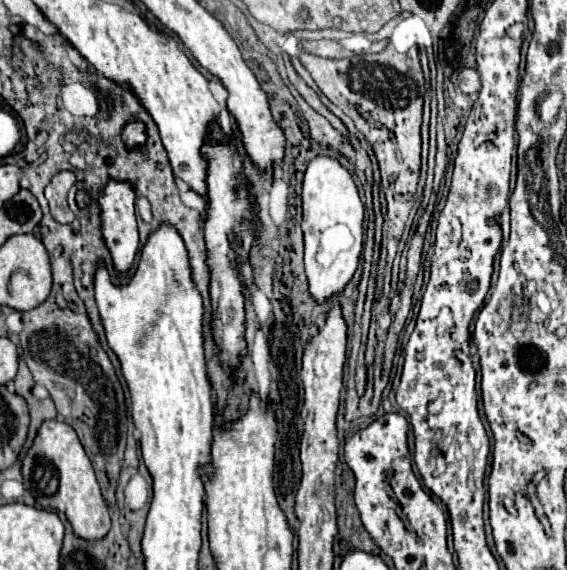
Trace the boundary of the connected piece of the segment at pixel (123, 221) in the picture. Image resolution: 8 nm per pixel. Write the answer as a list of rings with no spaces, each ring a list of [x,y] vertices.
[[[109,180],[107,186],[101,190],[99,196],[99,206],[101,206],[101,220],[103,220],[103,236],[105,244],[113,256],[113,264],[117,272],[127,272],[129,266],[135,260],[135,254],[139,250],[139,232],[137,232],[137,222],[135,222],[135,192],[131,182],[117,182]]]

